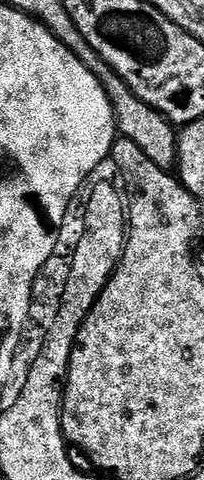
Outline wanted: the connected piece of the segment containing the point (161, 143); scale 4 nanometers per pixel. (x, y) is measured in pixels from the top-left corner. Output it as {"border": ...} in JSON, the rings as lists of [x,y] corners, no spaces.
{"border":[[[73,25],[67,26],[64,39],[70,50],[77,55],[78,60],[102,83],[103,90],[109,95],[110,103],[114,107],[114,122],[117,134],[123,139],[134,141],[140,147],[141,152],[144,153],[144,157],[148,157],[148,161],[167,169],[173,168],[178,161],[179,132],[176,130],[175,124],[169,123],[158,111],[153,111],[147,103],[136,98],[130,92],[130,87],[127,86],[126,82],[119,75],[114,74],[110,66],[91,47],[86,46],[84,37]]]}

